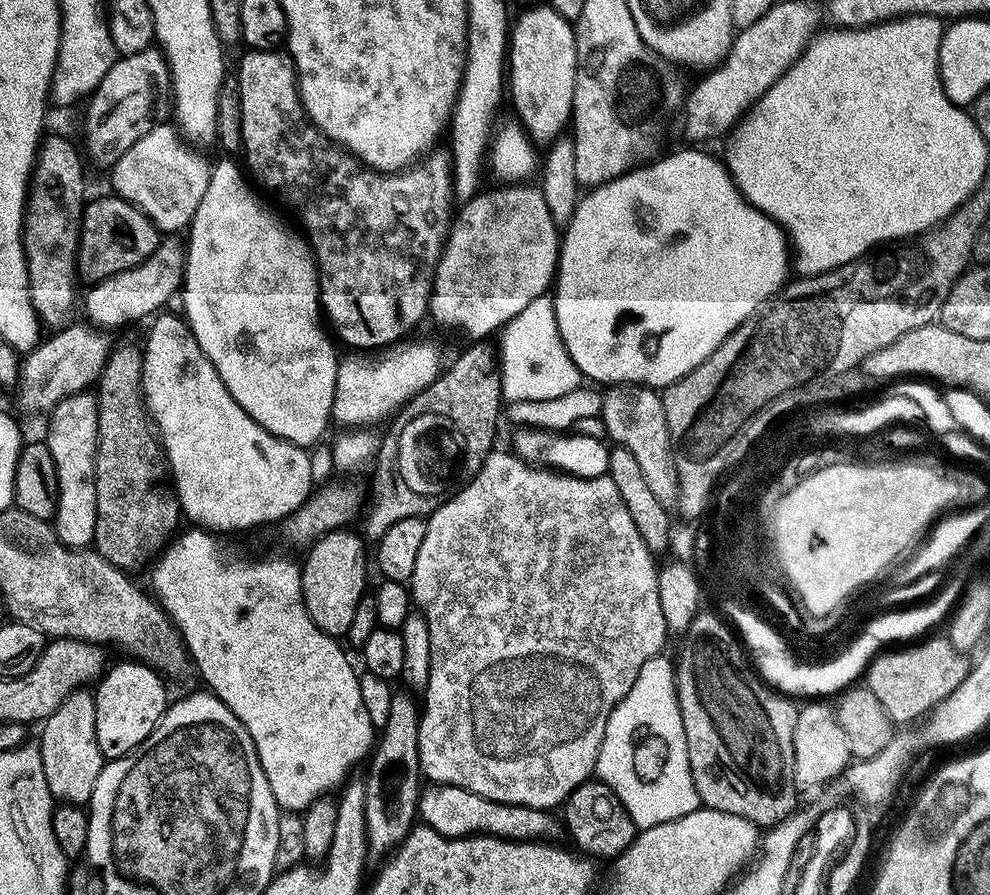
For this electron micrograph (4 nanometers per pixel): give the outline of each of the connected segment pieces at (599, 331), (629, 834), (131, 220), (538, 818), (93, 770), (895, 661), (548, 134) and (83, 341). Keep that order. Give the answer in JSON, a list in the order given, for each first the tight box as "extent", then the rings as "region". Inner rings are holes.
[{"extent":[554,146,790,390],"region":[[[684,146],[681,152],[672,152],[661,160],[653,159],[643,166],[633,167],[624,175],[585,191],[579,197],[573,218],[563,233],[558,271],[554,277],[554,308],[558,318],[558,330],[574,366],[578,366],[581,377],[588,379],[589,376],[590,379],[597,380],[592,381],[597,385],[639,384],[657,390],[668,388],[694,371],[702,362],[706,362],[706,358],[710,358],[710,354],[714,354],[714,350],[718,350],[718,346],[726,342],[728,335],[738,330],[742,322],[761,311],[789,279],[790,241],[784,229],[745,200],[732,180],[732,173],[719,159],[716,161],[710,153],[699,151],[702,151],[699,147]]]},{"extent":[563,778,638,859],"region":[[[590,778],[579,784],[564,801],[563,812],[563,825],[565,822],[573,840],[579,846],[577,849],[595,859],[615,859],[638,835],[637,826],[630,818],[629,811],[622,805],[618,796],[598,778]]]},{"extent":[76,194,162,282],"region":[[[115,194],[100,196],[97,200],[89,199],[84,206],[80,248],[76,252],[76,266],[81,277],[88,282],[104,280],[107,276],[118,274],[138,266],[160,244],[162,233],[154,227],[150,218],[136,209],[130,202]]]},{"extent":[418,783,558,841],"region":[[[429,783],[420,793],[418,816],[427,827],[438,830],[438,834],[458,838],[459,836],[500,836],[504,840],[543,841],[558,826],[551,811],[543,808],[527,808],[517,804],[494,802],[474,794],[462,786]]]},{"extent":[38,690,106,805],"region":[[[77,690],[70,693],[43,721],[38,739],[40,757],[42,758],[42,774],[46,774],[46,786],[50,786],[50,794],[57,801],[65,804],[87,805],[92,798],[94,782],[98,782],[98,774],[102,774],[106,763],[102,750],[98,746],[96,733],[96,697],[91,691]]]},{"extent":[866,640,970,725],"region":[[[928,640],[901,647],[901,652],[885,651],[875,657],[866,669],[867,691],[880,703],[882,710],[892,719],[893,725],[908,724],[920,715],[931,713],[936,705],[968,677],[970,660],[965,653],[958,652],[947,640]]]},{"extent":[506,2,576,146],"region":[[[548,2],[538,5],[537,8],[526,9],[517,20],[515,17],[514,23],[510,28],[510,47],[506,53],[506,76],[510,81],[512,104],[516,107],[517,117],[515,116],[515,119],[518,121],[520,127],[527,132],[529,140],[535,142],[537,145],[543,144],[543,146],[548,146],[552,144],[569,127],[572,119],[572,103],[574,102],[574,86],[576,85],[576,29],[573,21],[568,20],[562,14],[558,14],[558,10],[554,10],[551,3]]]},{"extent":[18,323,110,413],"region":[[[69,323],[68,327],[57,331],[23,357],[18,389],[20,404],[28,412],[51,413],[68,396],[87,392],[100,379],[100,371],[108,361],[110,343],[103,333],[97,332],[87,323]]]}]

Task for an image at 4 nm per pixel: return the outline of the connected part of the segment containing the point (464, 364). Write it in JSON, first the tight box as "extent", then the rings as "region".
{"extent":[403,342,502,478],"region":[[[476,342],[468,348],[452,365],[445,367],[434,383],[426,386],[416,396],[403,405],[404,420],[412,420],[422,414],[438,414],[441,418],[450,418],[450,423],[460,433],[462,449],[462,472],[471,478],[478,474],[489,452],[493,451],[496,440],[496,423],[502,420],[502,393],[500,391],[500,374],[498,360],[487,348],[487,343]]]}

